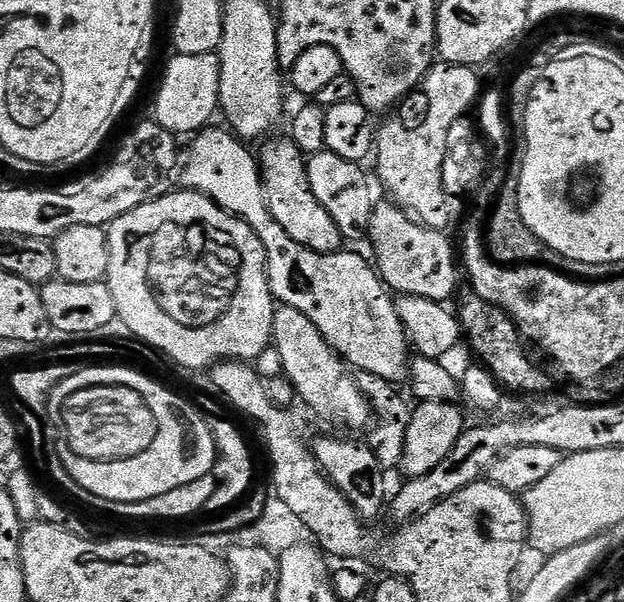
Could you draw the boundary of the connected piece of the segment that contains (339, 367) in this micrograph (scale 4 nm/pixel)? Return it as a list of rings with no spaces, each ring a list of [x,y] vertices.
[[[277,307],[272,344],[278,354],[282,354],[284,375],[296,388],[297,397],[301,401],[305,400],[322,419],[329,420],[340,428],[364,428],[368,419],[373,419],[372,406],[356,385],[355,375],[350,371],[349,365],[340,359],[318,326],[314,326],[314,322],[310,322],[302,310]]]

